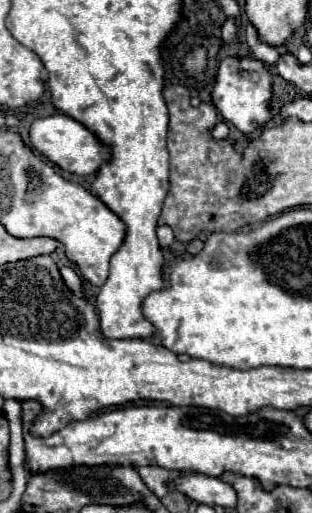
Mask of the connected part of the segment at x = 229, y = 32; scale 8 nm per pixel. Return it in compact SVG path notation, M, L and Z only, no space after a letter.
M227 17L225 19L225 23L223 23L223 27L221 27L221 33L223 33L223 41L233 41L235 39L235 35L237 35L237 23L235 23L237 19L235 17Z

